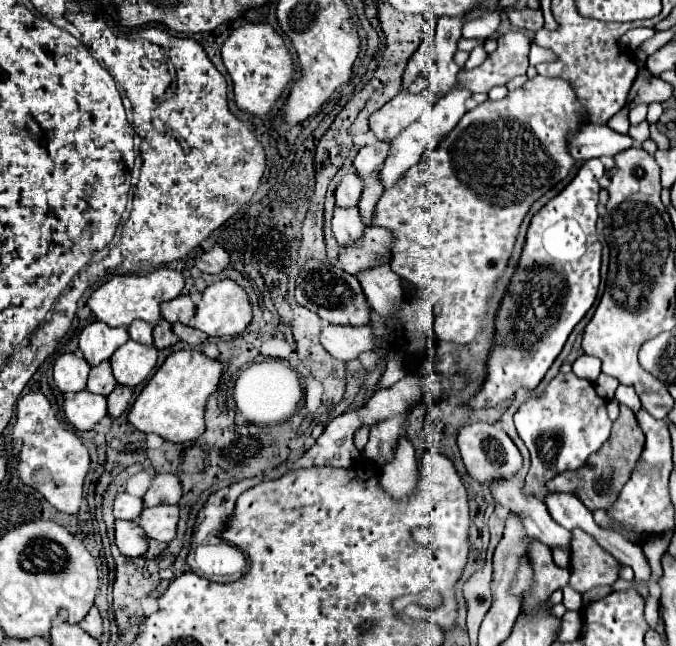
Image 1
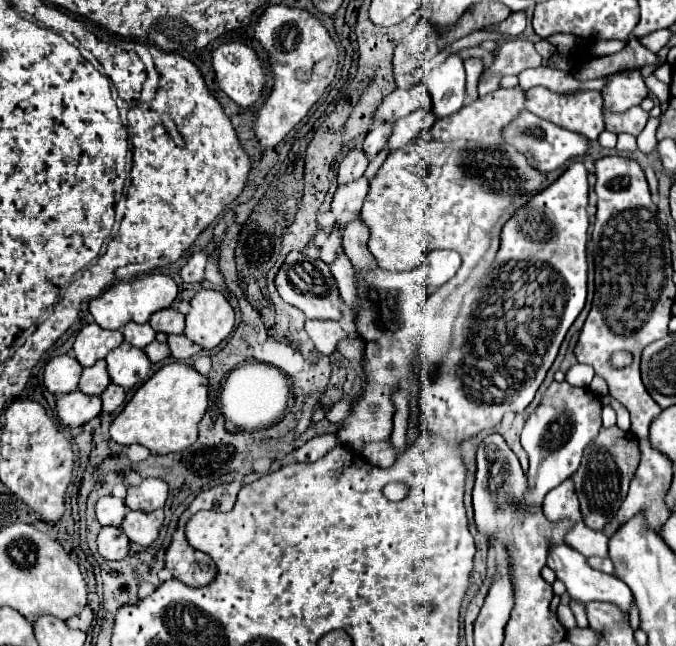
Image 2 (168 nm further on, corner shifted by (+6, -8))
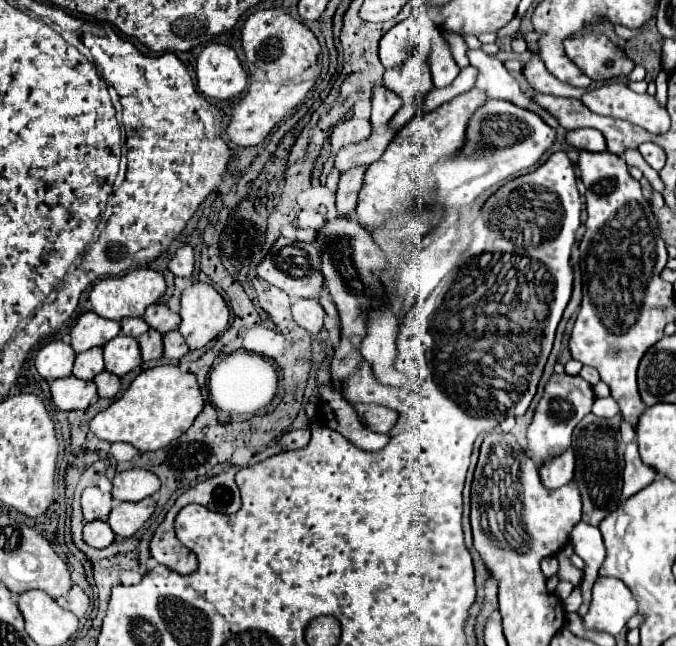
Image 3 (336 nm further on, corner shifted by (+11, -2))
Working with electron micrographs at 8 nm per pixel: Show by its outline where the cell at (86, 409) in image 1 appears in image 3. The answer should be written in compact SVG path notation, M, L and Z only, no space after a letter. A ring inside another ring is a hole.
M66 377L66 379L56 379L50 385L52 391L52 401L60 411L76 411L76 409L86 409L92 399L96 397L96 385L94 381L82 381L76 377Z

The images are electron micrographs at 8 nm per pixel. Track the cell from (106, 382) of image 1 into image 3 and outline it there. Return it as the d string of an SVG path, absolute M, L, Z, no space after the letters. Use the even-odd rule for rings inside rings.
M90 349L90 351L84 351L76 357L76 363L74 363L74 371L72 375L78 377L78 379L84 379L84 381L90 381L94 379L96 373L104 371L104 359L102 359L102 349Z

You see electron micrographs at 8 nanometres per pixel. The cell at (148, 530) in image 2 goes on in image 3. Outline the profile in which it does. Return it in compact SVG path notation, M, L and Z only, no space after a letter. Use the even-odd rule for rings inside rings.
M150 497L136 503L120 503L118 507L112 509L108 523L116 535L132 537L152 517L154 509L156 503Z

